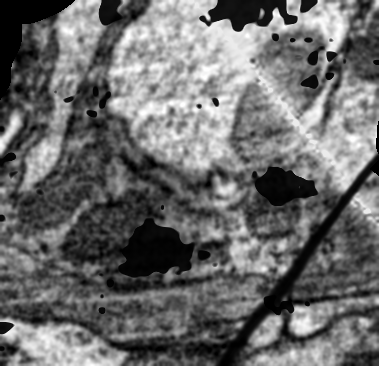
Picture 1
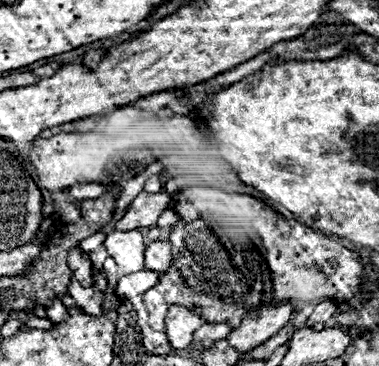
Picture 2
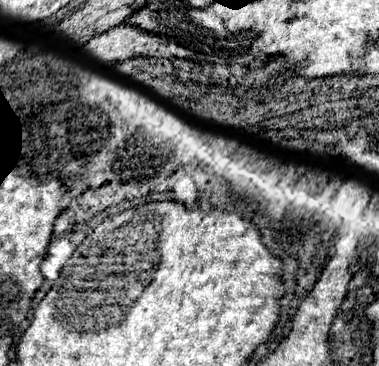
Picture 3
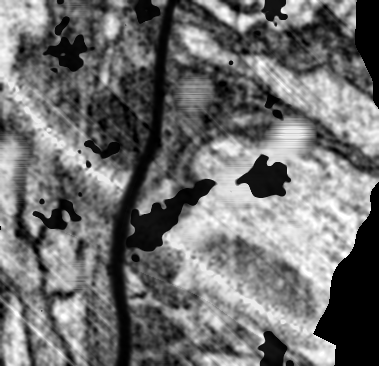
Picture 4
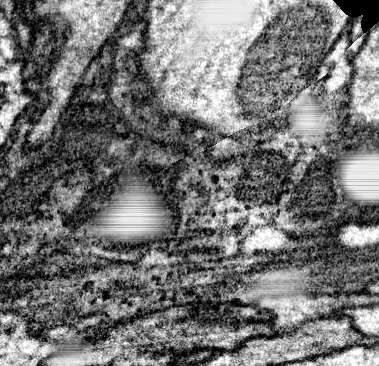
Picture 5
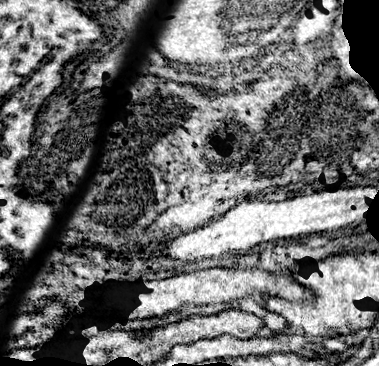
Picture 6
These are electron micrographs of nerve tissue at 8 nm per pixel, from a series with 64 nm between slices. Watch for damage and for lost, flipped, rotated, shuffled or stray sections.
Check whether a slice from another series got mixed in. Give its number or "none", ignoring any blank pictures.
2

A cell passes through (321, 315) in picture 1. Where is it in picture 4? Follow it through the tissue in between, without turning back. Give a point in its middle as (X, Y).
(67, 313)

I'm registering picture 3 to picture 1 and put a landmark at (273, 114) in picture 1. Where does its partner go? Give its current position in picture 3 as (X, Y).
(130, 250)

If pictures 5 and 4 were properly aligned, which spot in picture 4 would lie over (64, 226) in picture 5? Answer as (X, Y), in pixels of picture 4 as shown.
(139, 74)

